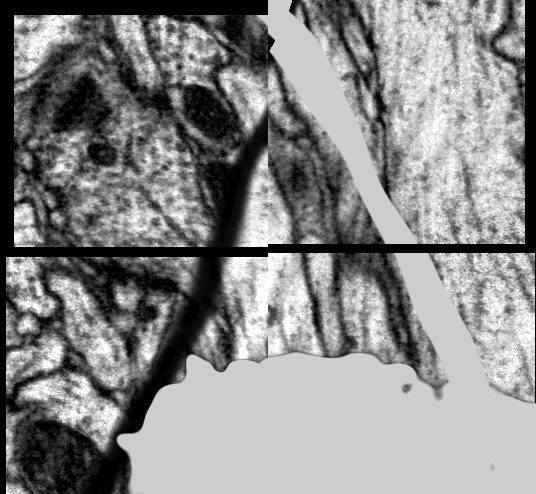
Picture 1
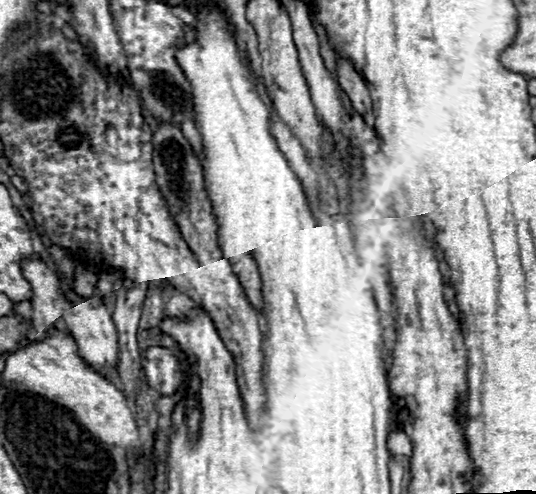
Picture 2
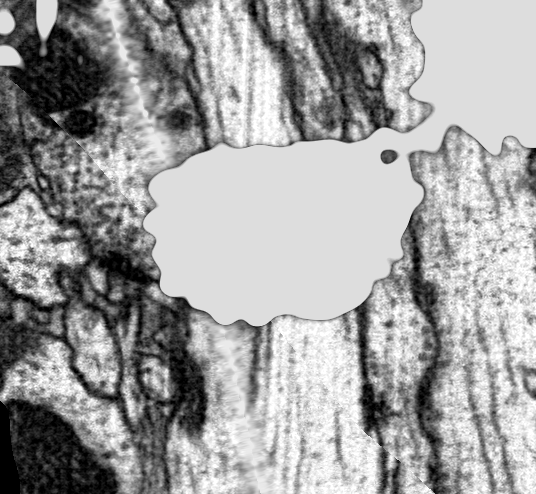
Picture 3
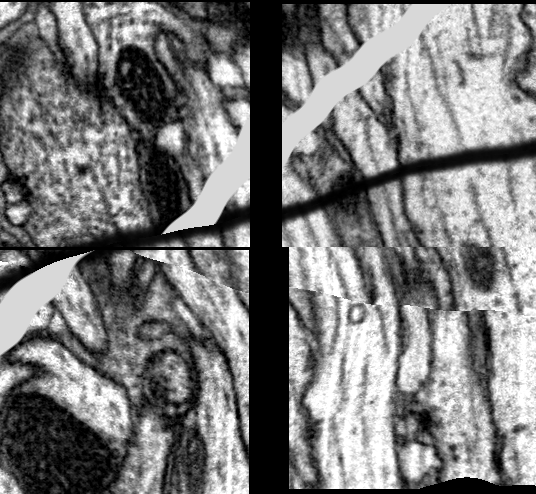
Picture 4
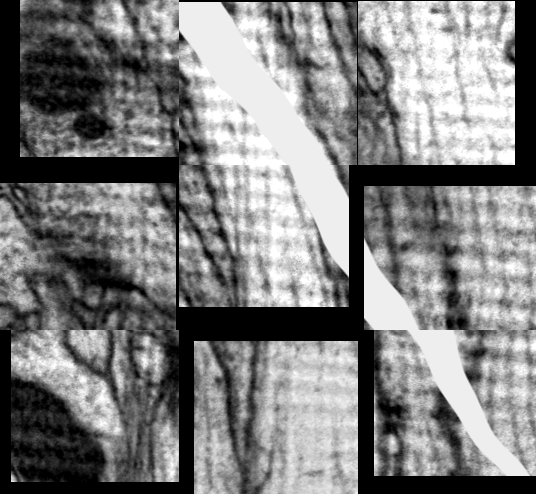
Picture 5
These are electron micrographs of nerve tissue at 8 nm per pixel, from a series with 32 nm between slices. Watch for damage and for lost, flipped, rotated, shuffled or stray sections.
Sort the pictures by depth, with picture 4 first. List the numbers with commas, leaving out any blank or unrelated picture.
4, 1, 2, 5, 3

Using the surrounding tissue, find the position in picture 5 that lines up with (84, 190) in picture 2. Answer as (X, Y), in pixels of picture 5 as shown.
(88, 201)

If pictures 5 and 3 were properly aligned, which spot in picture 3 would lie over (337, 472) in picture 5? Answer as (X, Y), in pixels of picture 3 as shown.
(337, 456)

